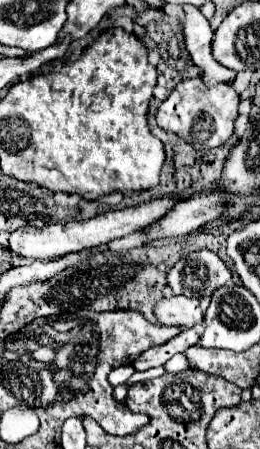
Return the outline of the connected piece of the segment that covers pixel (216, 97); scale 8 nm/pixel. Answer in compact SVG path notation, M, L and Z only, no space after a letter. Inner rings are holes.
M201 78L181 80L169 94L169 98L157 110L157 124L183 138L195 150L213 150L223 146L233 136L233 122L237 118L239 94L233 86L213 86L207 88L201 84Z

